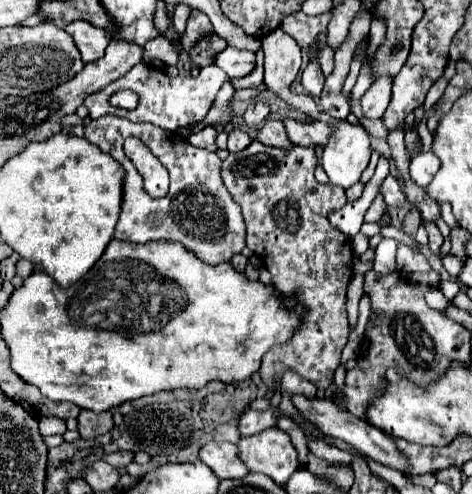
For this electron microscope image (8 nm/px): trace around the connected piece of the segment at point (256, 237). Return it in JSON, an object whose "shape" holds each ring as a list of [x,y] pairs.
{"shape":[[[253,140],[249,148],[245,148],[243,152],[229,154],[221,164],[221,178],[225,182],[225,188],[243,210],[243,220],[247,226],[247,246],[263,260],[263,264],[271,272],[275,288],[281,292],[287,304],[301,302],[303,306],[309,308],[295,336],[287,344],[271,348],[271,352],[263,356],[259,374],[271,394],[275,394],[275,390],[279,388],[279,380],[287,368],[297,372],[301,378],[309,380],[317,388],[327,390],[333,384],[333,374],[339,366],[341,350],[345,348],[349,338],[345,294],[347,294],[347,284],[353,276],[353,250],[349,238],[327,222],[327,214],[331,210],[341,208],[347,202],[347,198],[343,188],[333,186],[329,182],[319,184],[313,176],[315,166],[317,166],[317,158],[313,148],[293,146],[293,150],[285,152],[279,148],[265,146],[259,140]]]}

